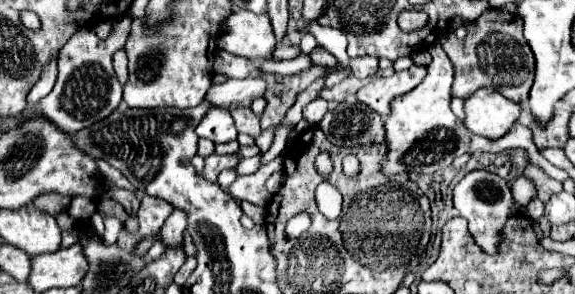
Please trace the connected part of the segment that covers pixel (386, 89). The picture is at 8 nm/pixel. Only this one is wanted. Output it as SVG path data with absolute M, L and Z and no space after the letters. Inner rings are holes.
M409 67L409 69L393 73L389 77L377 77L375 81L371 81L363 89L359 89L357 97L359 97L359 101L363 101L371 109L375 109L383 119L387 119L391 101L395 97L401 97L401 95L409 93L411 89L415 89L425 79L425 75L427 75L425 67Z

